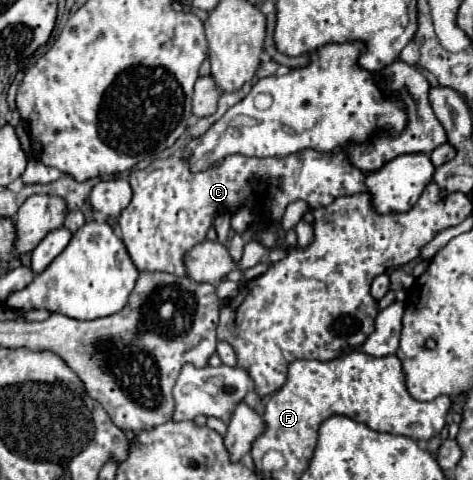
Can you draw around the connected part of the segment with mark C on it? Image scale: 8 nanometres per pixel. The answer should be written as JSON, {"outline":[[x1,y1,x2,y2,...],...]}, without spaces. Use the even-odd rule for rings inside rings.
{"outline":[[303,149,295,155,289,155,285,159,277,157,245,157,245,155,229,155,221,161,219,167,213,167,211,171,189,171,189,163,183,159,169,157,165,161,165,167,143,171,133,171,129,175,129,183,133,189,131,203,121,211,119,227,121,227,121,239,127,245,127,251,139,271,165,271,175,273,179,277,185,277,185,255,201,241,207,239,207,231,213,225,213,221,223,213,235,213,243,207,251,209,253,213,253,239,257,239,259,229,267,231,279,231,281,229,281,217,285,213,285,207,297,199,303,199,309,203,311,209,325,207,333,203,333,199,341,195,355,195,367,191,365,187,365,173,353,167,349,163,349,157,345,151,333,153,319,153,315,149]]}

